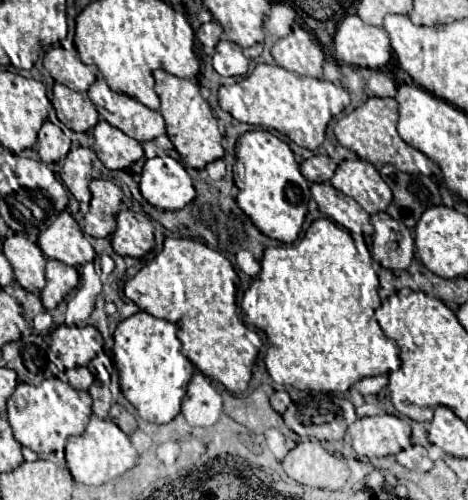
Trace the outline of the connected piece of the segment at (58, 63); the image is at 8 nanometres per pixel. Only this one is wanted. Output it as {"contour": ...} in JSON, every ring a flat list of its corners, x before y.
{"contour":[[68,17,68,34,59,47,50,47,43,57,43,67,51,73,51,77,79,93,87,93,91,83,97,79,97,67,85,65,79,59,74,46,75,19]]}

